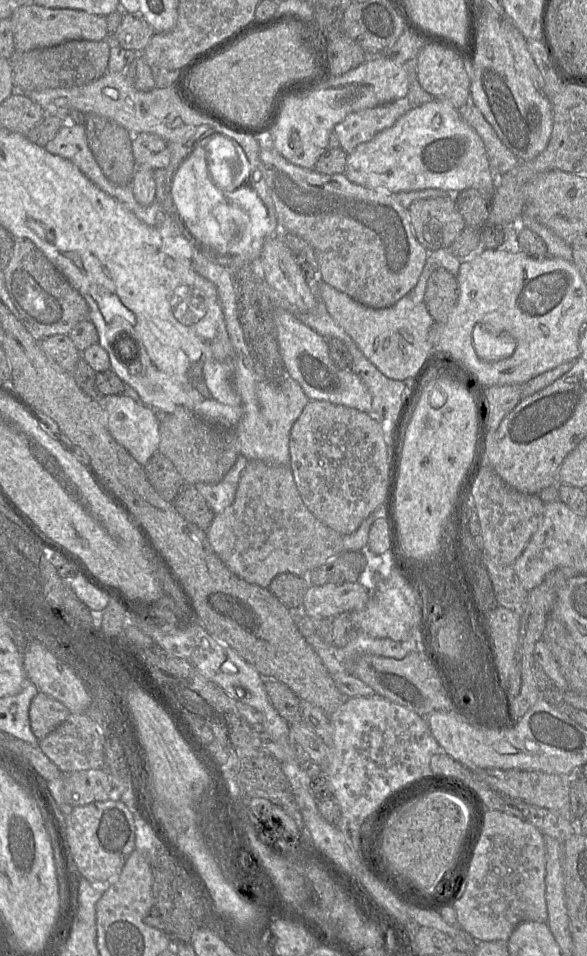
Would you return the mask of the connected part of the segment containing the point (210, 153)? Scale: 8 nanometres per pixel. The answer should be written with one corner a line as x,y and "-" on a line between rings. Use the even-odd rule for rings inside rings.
209,136
206,159
213,182
222,190
231,190
245,183
250,165
242,148
225,136

